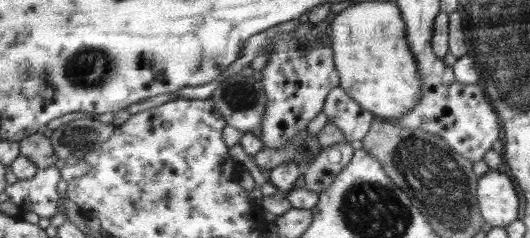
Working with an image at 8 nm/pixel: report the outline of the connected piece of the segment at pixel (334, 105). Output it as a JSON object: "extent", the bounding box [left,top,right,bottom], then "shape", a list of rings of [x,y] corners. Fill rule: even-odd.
{"extent":[323,85,372,142],"shape":[[[340,85],[329,93],[323,110],[328,121],[341,129],[347,142],[362,140],[371,129],[372,111],[361,107]]]}

